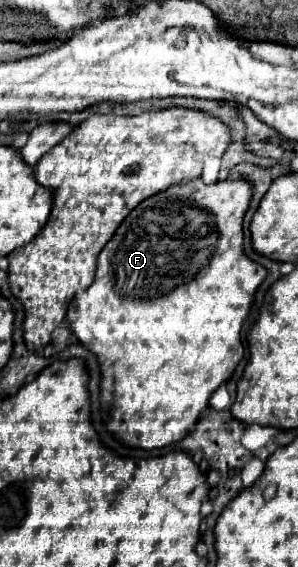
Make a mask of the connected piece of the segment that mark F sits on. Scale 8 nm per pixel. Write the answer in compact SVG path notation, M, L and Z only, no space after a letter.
M196 178L196 180L184 182L184 184L172 186L170 190L166 190L162 194L150 196L140 206L136 206L132 210L132 214L128 214L124 218L124 222L118 226L116 234L102 248L102 252L98 256L96 276L94 276L92 286L88 290L82 290L70 302L70 306L66 310L66 322L72 330L72 334L76 336L76 340L82 346L86 346L98 358L98 366L100 366L100 404L103 411L103 420L106 419L107 430L128 448L154 450L154 448L164 448L164 446L180 442L186 436L186 432L196 424L200 414L208 410L208 400L214 394L214 390L232 376L234 368L238 366L238 362L244 356L244 346L242 346L242 340L240 340L242 322L246 320L246 316L250 312L250 304L252 304L256 288L266 278L266 270L262 266L258 266L256 262L248 260L242 252L242 240L244 240L242 218L248 210L250 198L252 198L252 186L244 178L236 178L236 180L228 178L224 182L216 182L216 184L210 184L210 186L204 184L200 178Z

